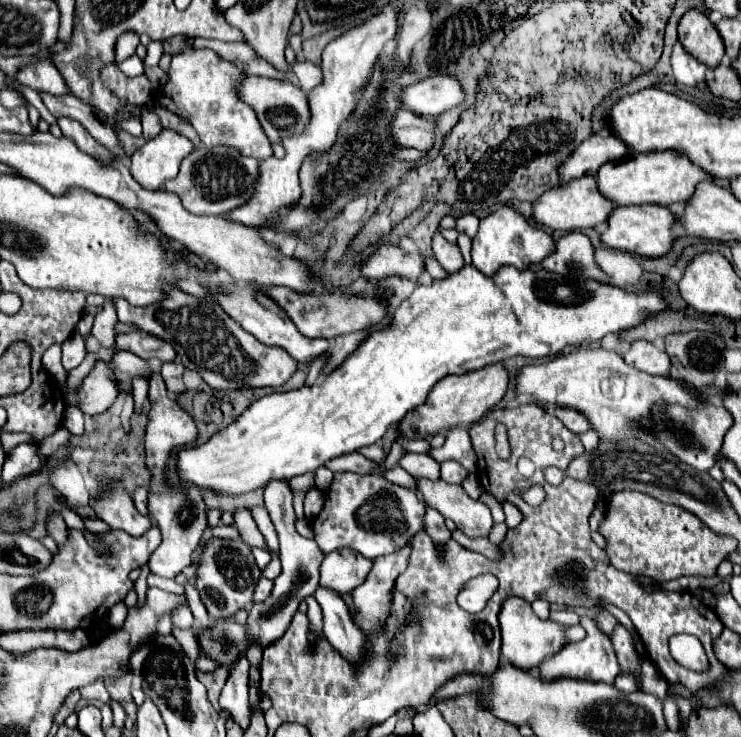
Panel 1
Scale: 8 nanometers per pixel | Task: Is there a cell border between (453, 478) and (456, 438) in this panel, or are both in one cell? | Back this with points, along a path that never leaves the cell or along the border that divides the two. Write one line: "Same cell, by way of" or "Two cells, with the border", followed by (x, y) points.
Two cells, with the border (439, 463), (445, 462), (446, 460), (455, 460), (456, 462), (460, 462), (460, 464), (467, 468), (471, 473)

